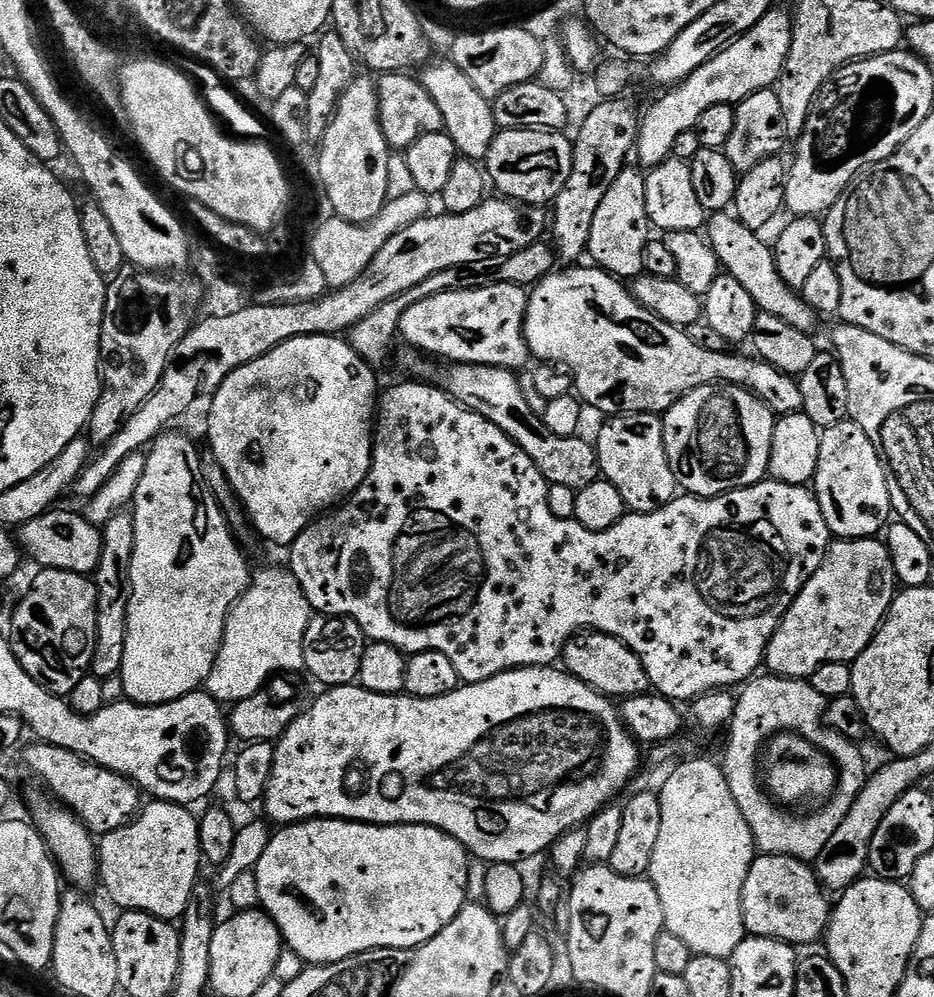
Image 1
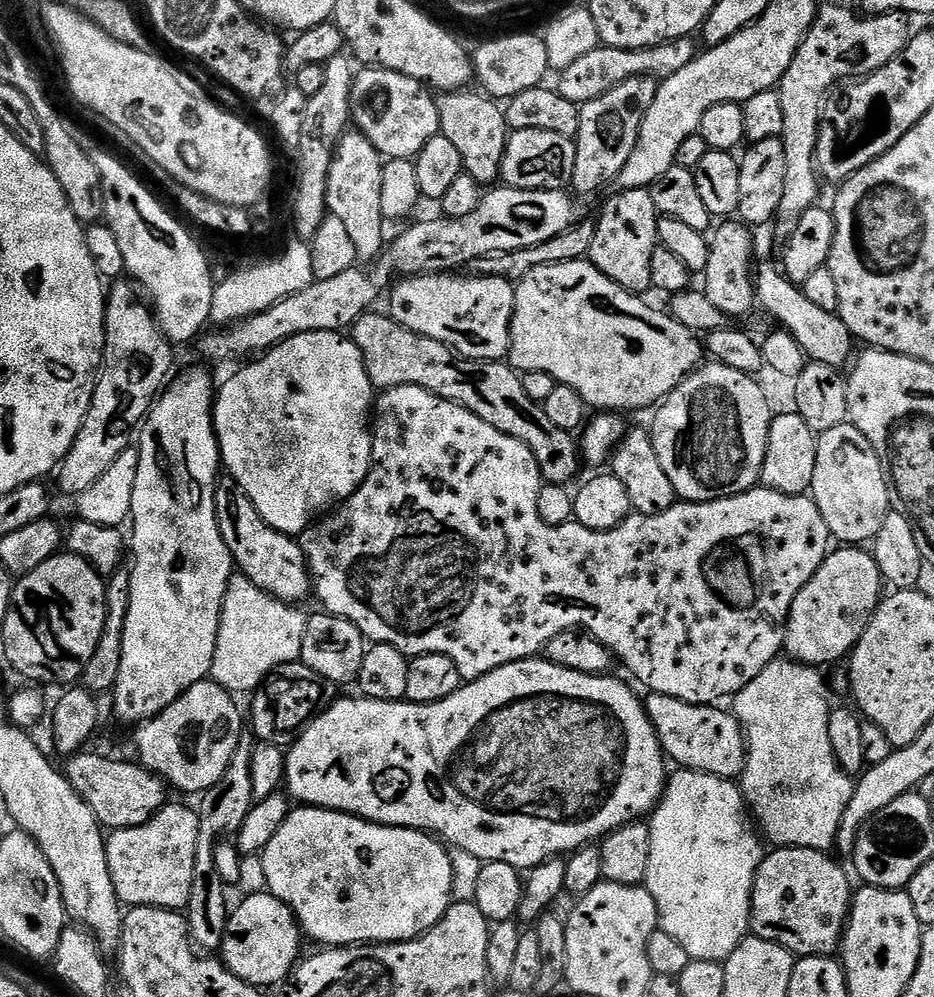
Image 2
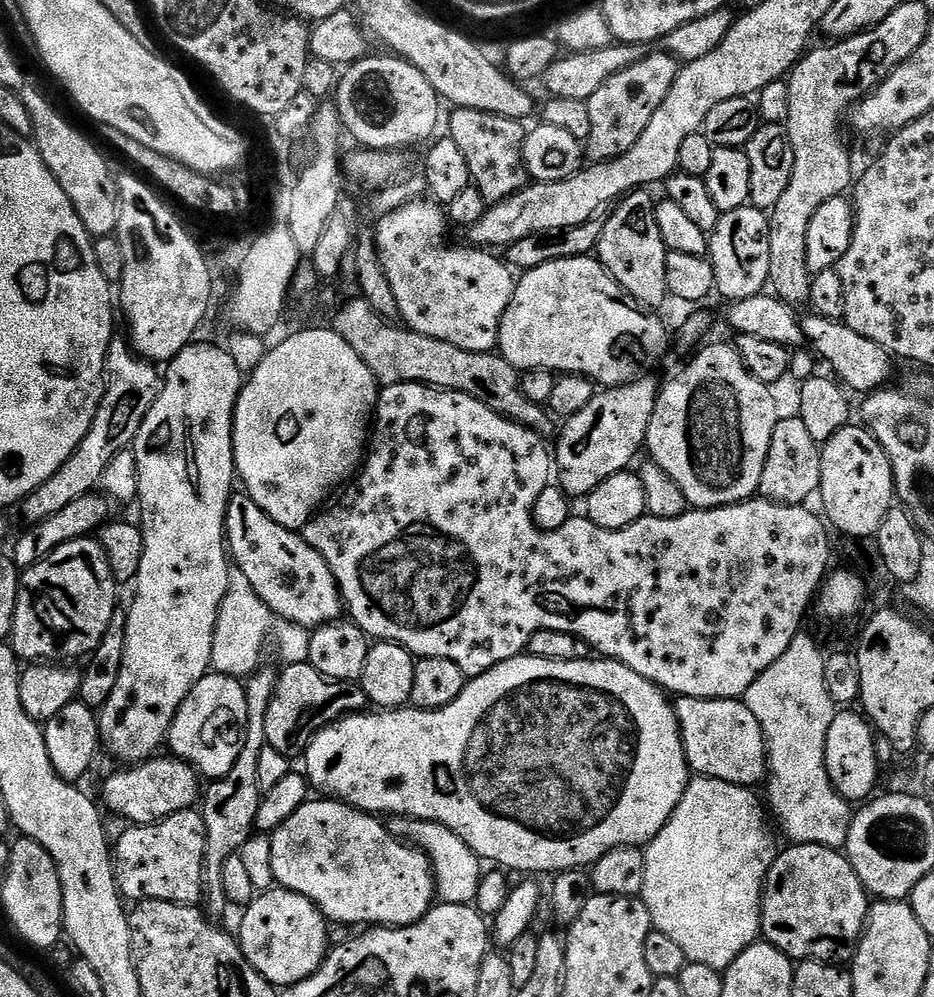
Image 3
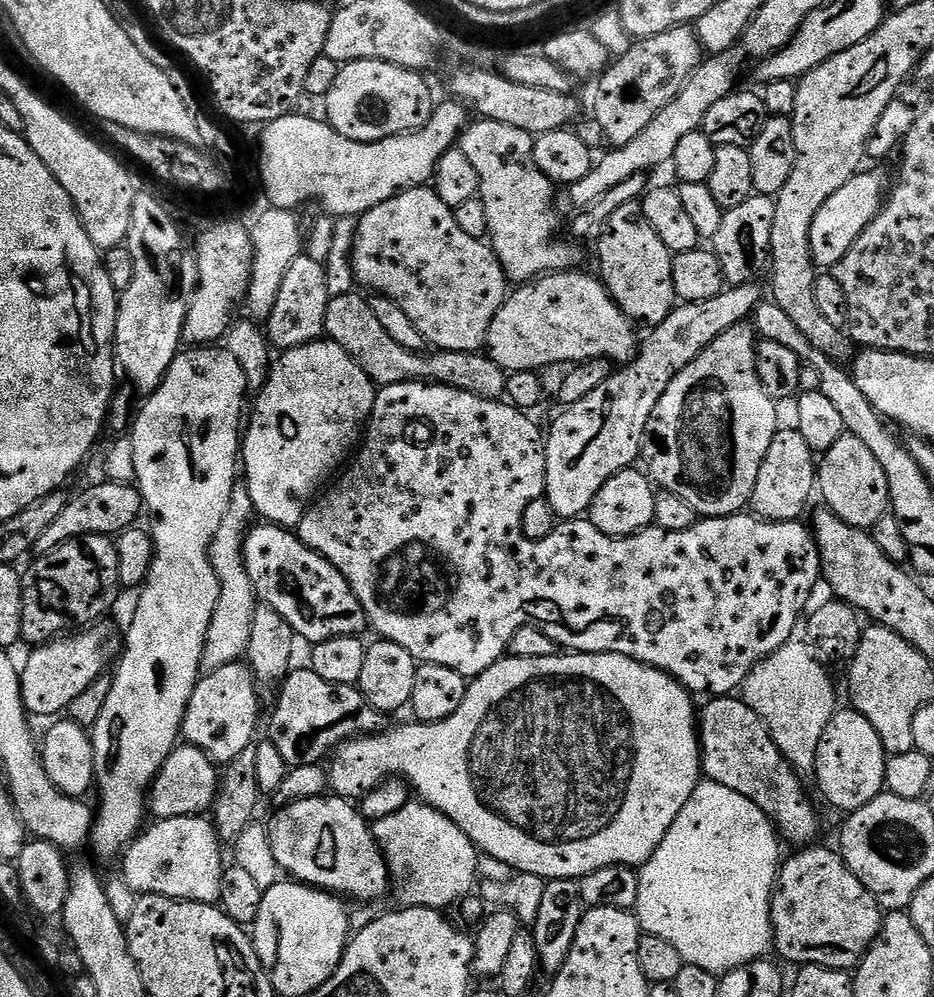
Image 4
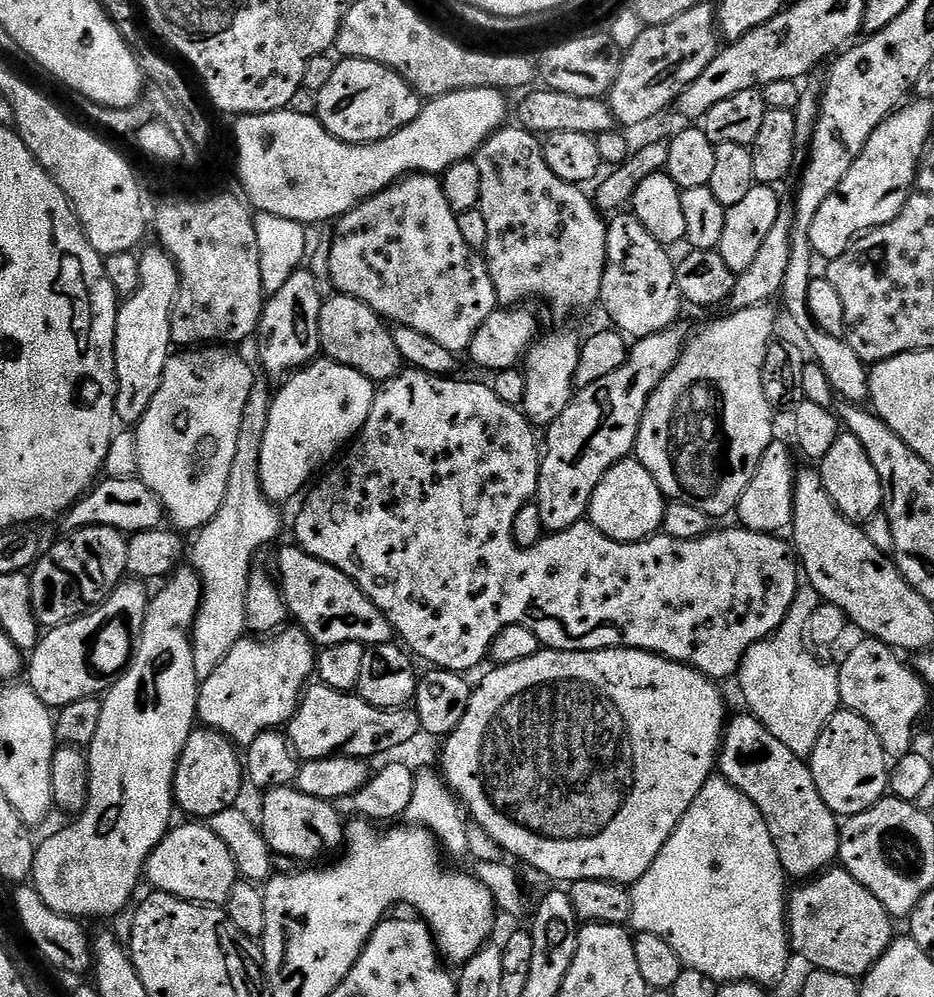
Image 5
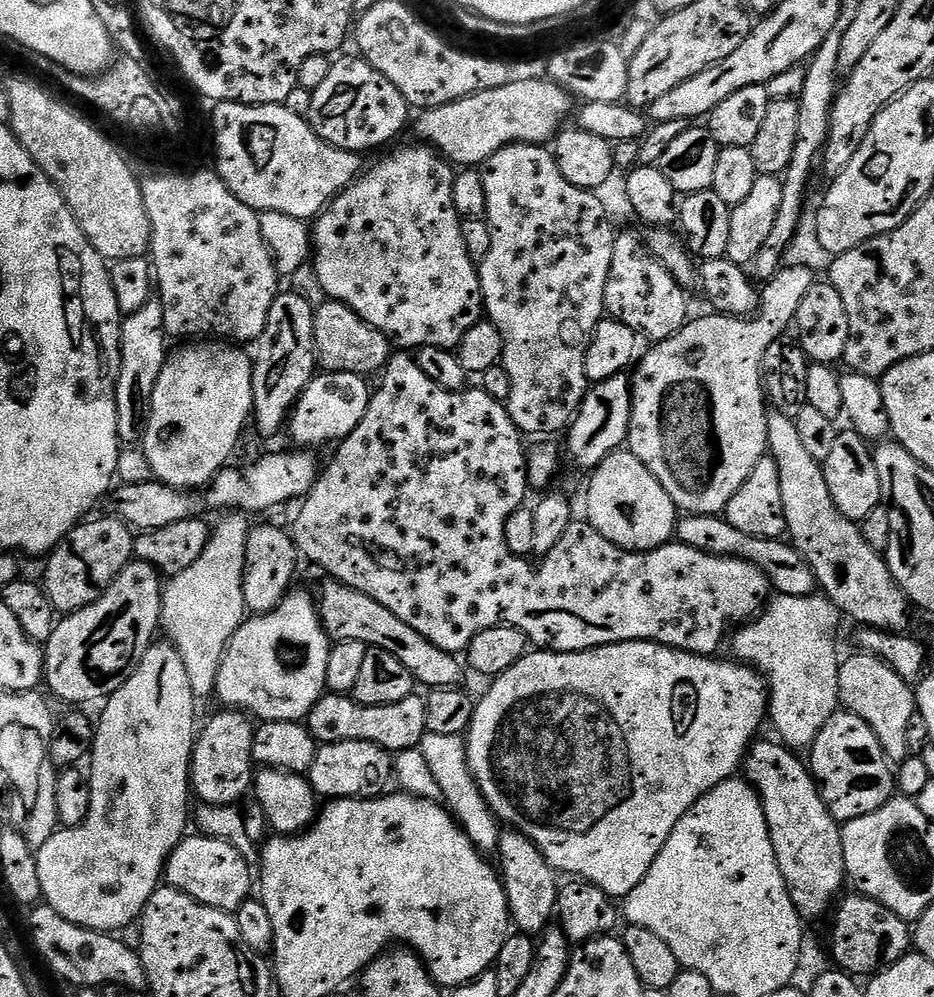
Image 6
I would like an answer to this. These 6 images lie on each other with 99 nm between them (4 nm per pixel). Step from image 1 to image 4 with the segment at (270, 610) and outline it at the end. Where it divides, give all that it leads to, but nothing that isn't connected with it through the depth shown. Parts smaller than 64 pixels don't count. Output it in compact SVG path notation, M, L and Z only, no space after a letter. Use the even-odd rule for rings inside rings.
M237 482L232 491L230 506L226 506L226 514L222 518L222 528L218 530L218 534L212 539L212 545L208 547L208 557L212 559L212 565L220 579L220 593L218 606L214 606L214 618L210 618L204 653L200 659L200 667L205 673L218 670L227 664L237 663L248 650L250 622L254 622L254 610L258 599L243 562L241 537L228 536L228 531L230 528L247 529L253 520L254 509L252 500L248 497L247 483Z

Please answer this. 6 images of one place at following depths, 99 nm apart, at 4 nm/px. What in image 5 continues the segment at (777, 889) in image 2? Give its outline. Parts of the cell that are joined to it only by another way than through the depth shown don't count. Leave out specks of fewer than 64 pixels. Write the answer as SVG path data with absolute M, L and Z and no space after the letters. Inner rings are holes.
M833 866L820 873L811 882L804 882L799 885L796 893L791 893L788 900L788 934L790 937L790 948L804 960L812 963L811 967L816 970L842 974L853 978L862 978L886 954L886 950L891 946L894 933L892 924L894 917L854 878L843 868L843 866Z

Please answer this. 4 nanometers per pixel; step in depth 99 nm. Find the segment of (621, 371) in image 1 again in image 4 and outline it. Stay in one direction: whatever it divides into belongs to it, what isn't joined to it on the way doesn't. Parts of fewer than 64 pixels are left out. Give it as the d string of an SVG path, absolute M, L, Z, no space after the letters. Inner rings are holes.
M581 270L550 272L519 285L494 314L486 355L505 373L540 372L551 364L571 366L584 360L610 360L623 366L638 351L637 329L612 300L604 281Z

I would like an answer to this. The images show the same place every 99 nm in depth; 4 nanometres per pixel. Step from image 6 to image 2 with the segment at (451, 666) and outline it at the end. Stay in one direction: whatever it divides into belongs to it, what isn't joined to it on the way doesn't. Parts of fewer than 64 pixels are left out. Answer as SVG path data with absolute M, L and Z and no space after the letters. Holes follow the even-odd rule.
M224 476L217 481L215 506L220 533L241 575L284 603L300 604L307 595L311 595L311 572L299 543L270 527L232 477Z

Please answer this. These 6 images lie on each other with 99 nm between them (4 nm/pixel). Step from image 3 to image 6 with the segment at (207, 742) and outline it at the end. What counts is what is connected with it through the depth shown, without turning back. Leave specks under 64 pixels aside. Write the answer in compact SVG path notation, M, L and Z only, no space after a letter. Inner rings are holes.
M293 590L274 610L270 610L270 614L262 614L261 616L249 615L244 623L238 626L238 630L230 638L228 649L224 652L222 658L222 666L218 670L218 682L216 683L215 699L220 699L221 705L227 706L232 710L239 710L249 717L255 718L260 722L270 720L299 720L303 721L309 714L310 710L314 710L314 706L326 694L328 683L326 682L326 670L328 669L328 659L330 658L330 650L332 644L327 633L324 630L323 622L320 620L320 610L317 601L308 592L299 592Z

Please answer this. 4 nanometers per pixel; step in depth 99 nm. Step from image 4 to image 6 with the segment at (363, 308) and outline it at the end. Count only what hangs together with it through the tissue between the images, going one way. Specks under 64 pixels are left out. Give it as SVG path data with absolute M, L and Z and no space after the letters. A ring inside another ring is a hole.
M325 299L323 303L314 311L314 342L319 367L324 372L349 372L365 378L371 377L371 372L383 373L394 352L388 337L358 318L342 301Z

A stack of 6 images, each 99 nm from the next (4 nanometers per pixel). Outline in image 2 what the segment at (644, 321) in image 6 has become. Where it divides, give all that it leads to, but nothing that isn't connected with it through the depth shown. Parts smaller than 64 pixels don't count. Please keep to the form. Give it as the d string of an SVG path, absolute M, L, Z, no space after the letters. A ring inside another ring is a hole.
M646 188L617 191L615 195L605 202L604 209L598 215L594 242L587 259L598 271L606 274L606 278L626 291L644 294L652 288L650 264L658 247L658 213L654 198Z

